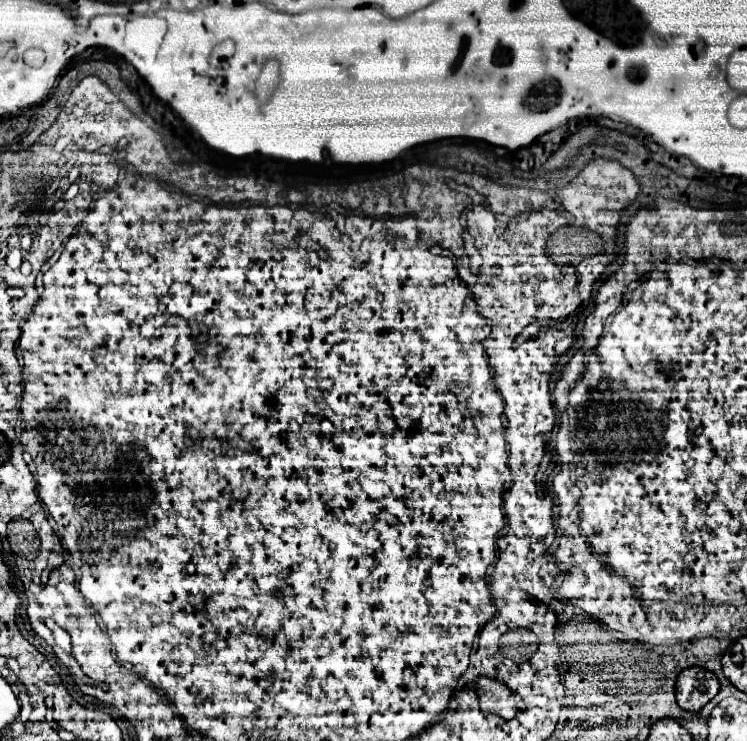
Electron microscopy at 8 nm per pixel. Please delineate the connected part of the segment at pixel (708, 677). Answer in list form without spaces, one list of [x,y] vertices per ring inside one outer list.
[[[688,667],[676,679],[676,701],[686,711],[702,709],[720,689],[716,675],[702,667]]]

